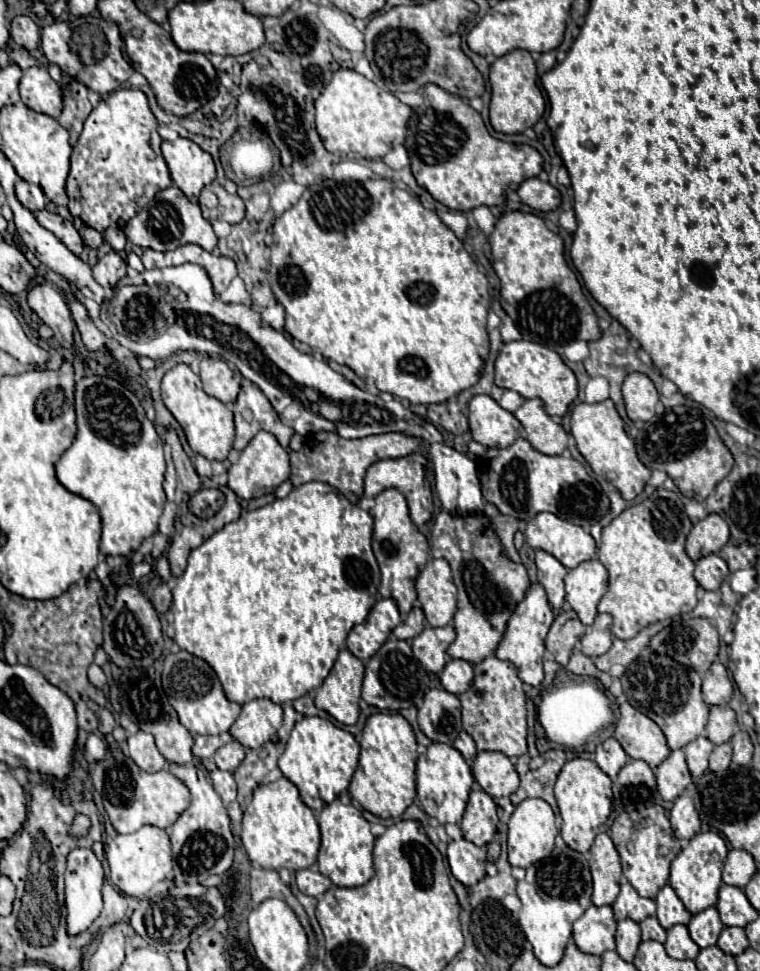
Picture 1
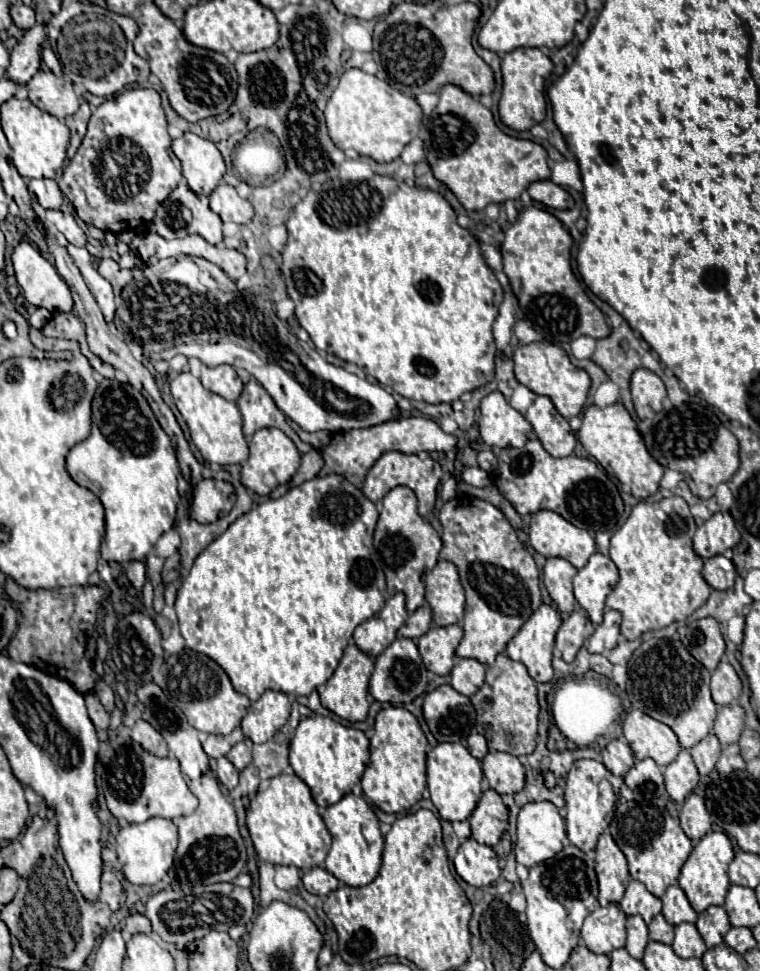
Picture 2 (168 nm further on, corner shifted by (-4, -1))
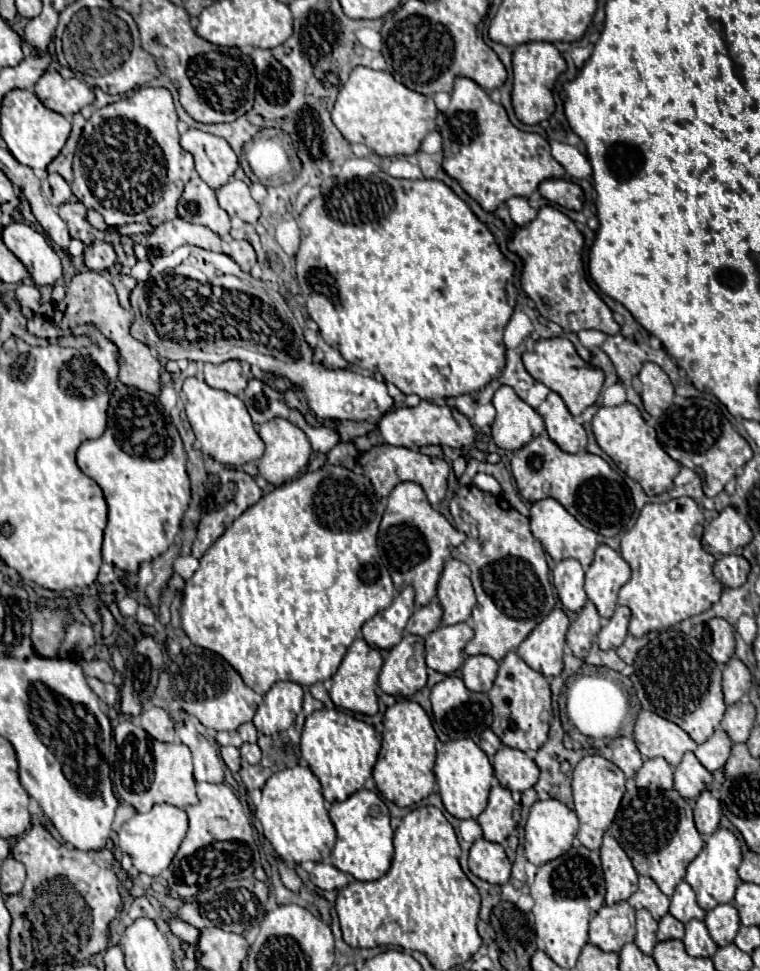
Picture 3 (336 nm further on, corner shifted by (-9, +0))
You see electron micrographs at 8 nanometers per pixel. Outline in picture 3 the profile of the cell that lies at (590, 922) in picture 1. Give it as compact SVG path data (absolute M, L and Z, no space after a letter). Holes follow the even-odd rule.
M628 902L616 906L602 906L600 912L590 920L590 942L604 952L620 952L626 942L636 936L634 910ZM618 918L628 918L628 928L620 928Z

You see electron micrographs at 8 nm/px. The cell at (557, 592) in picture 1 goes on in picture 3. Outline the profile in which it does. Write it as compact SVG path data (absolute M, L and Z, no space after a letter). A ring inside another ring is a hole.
M572 558L560 560L552 570L552 576L560 602L572 612L582 610L582 606L586 604L586 592L584 592L584 570L580 562Z

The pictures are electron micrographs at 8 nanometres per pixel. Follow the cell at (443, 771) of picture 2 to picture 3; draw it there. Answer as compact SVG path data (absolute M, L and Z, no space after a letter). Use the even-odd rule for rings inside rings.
M470 738L450 740L442 744L436 756L436 782L440 786L440 796L444 802L444 808L454 818L478 818L486 804L488 804L488 792L494 778L494 768L488 760L488 756L476 746Z

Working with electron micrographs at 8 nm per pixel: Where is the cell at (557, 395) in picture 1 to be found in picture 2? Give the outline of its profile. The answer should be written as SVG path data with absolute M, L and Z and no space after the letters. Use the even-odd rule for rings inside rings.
M529 343L529 345L521 345L513 351L513 361L515 361L515 377L521 385L525 385L527 389L531 389L535 395L547 395L555 409L565 417L575 417L581 413L585 401L587 401L587 393L589 393L589 385L591 379L583 369L577 369L567 353L557 347L557 345L545 345L545 343Z

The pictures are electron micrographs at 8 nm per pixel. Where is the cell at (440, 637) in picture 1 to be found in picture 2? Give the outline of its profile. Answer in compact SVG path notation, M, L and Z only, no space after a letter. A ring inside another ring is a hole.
M459 625L431 627L417 641L425 667L437 675L447 675L453 667L455 649L461 639L463 639L463 629Z

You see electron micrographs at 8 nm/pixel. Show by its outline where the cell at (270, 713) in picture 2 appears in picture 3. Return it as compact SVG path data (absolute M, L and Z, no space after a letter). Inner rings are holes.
M276 682L254 714L254 726L262 734L278 734L294 724L296 714L302 710L304 690L296 682Z

